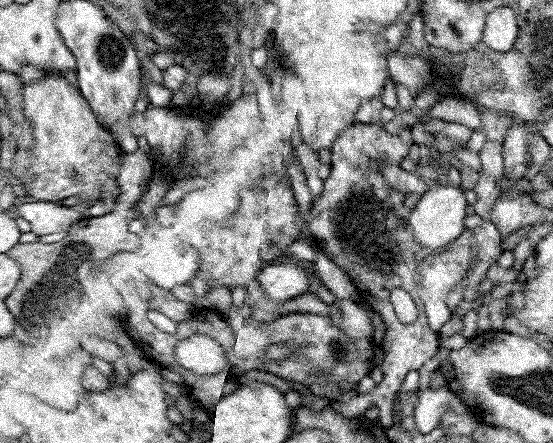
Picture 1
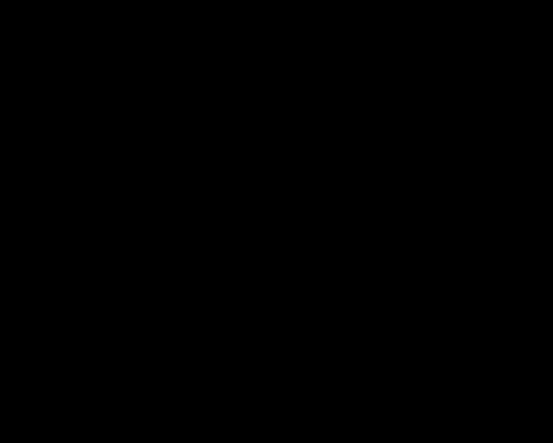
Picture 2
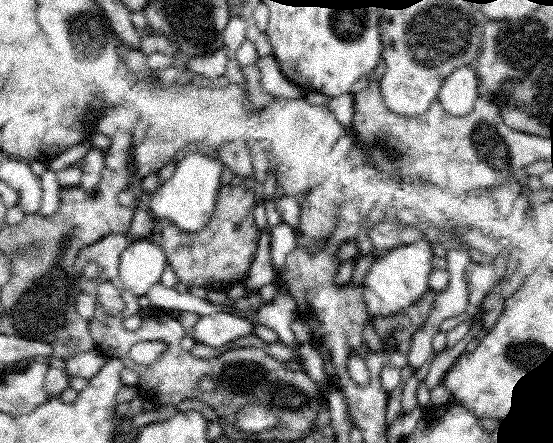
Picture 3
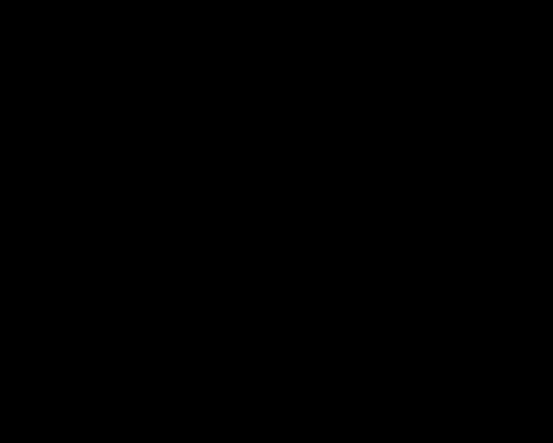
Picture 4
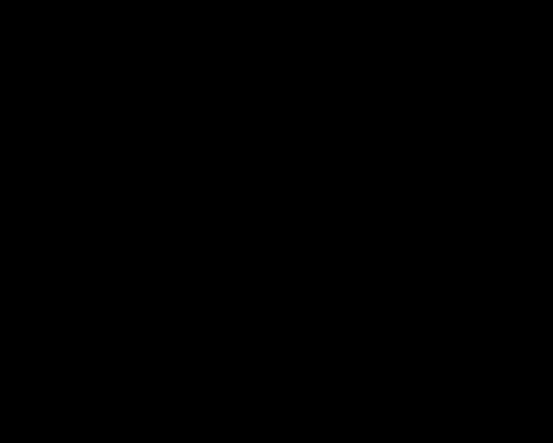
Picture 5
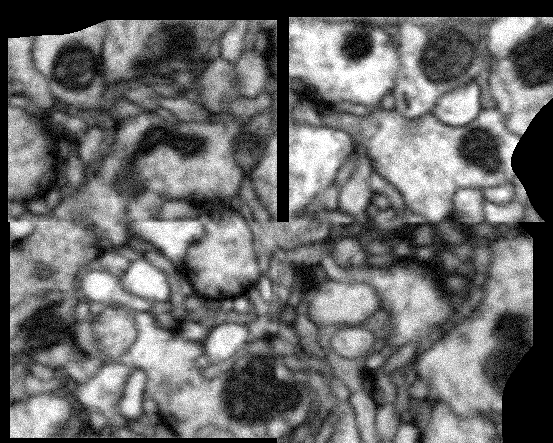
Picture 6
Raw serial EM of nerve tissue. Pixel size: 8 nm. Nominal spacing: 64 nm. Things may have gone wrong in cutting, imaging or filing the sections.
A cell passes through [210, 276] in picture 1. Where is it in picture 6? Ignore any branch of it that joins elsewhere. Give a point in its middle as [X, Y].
[227, 265]

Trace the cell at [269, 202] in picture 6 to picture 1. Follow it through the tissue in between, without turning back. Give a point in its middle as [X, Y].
[326, 82]

